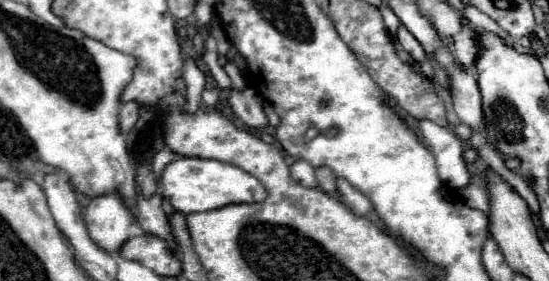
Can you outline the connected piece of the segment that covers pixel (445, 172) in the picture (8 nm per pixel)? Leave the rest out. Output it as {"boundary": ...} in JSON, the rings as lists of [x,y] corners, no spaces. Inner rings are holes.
{"boundary":[[[416,121],[424,145],[434,153],[438,175],[446,187],[464,187],[470,183],[468,167],[462,159],[462,141],[448,127],[436,125],[434,121]]]}

